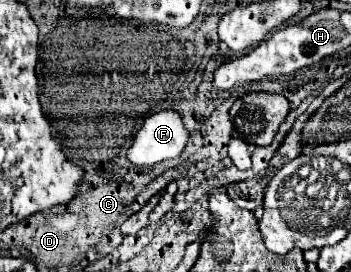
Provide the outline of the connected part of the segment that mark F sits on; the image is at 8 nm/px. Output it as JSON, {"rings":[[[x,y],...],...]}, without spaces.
{"rings":[[[172,109],[152,113],[138,129],[128,149],[128,159],[138,167],[152,167],[160,161],[178,157],[186,143],[190,131],[184,127],[182,115]]]}

